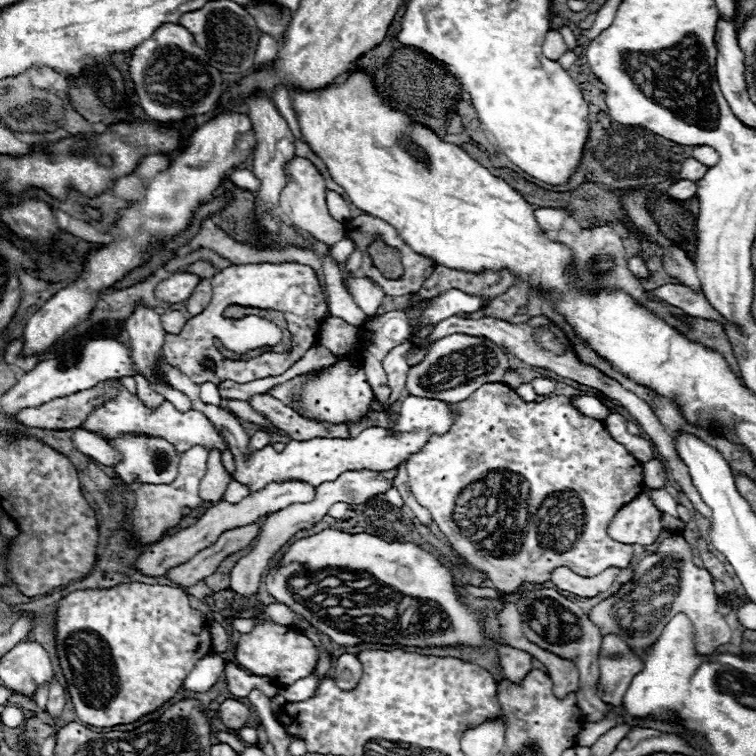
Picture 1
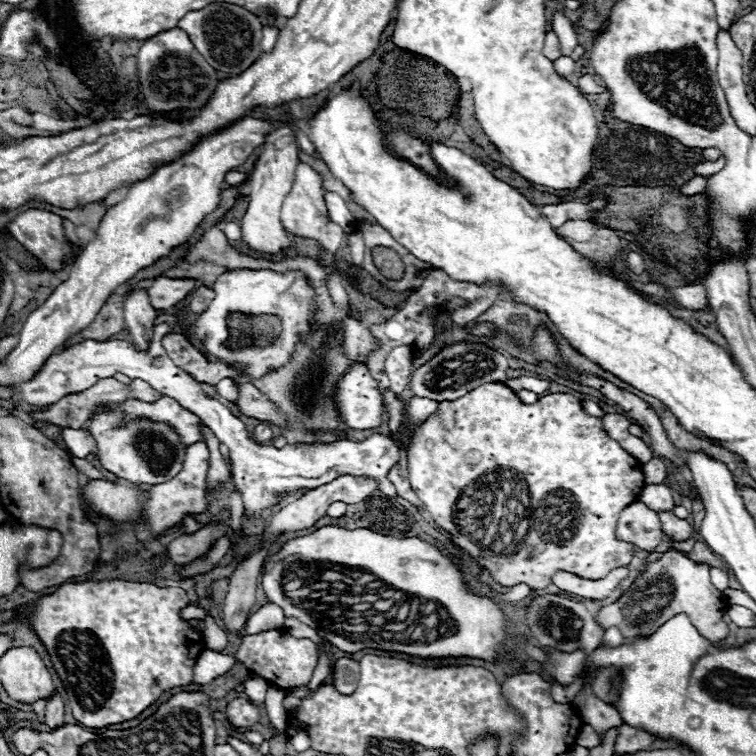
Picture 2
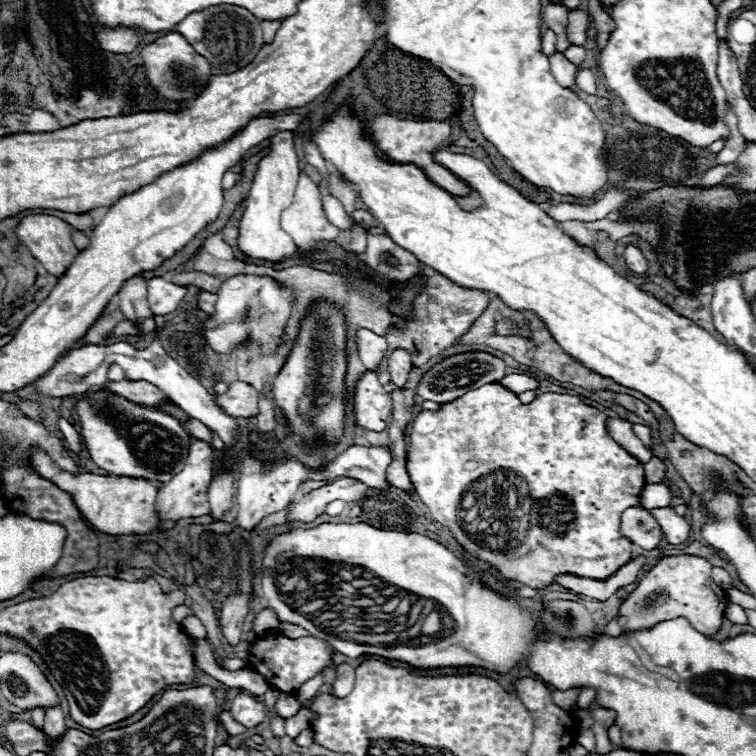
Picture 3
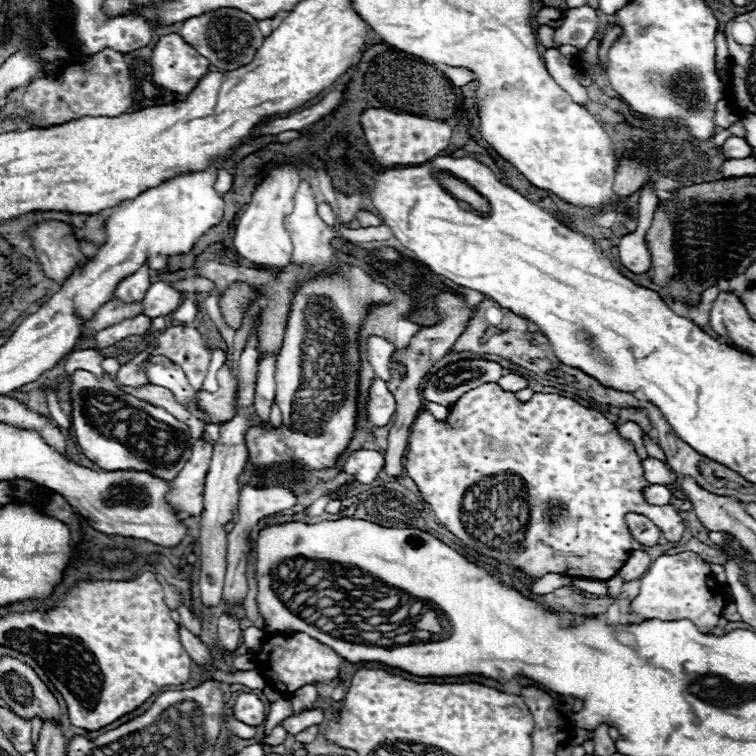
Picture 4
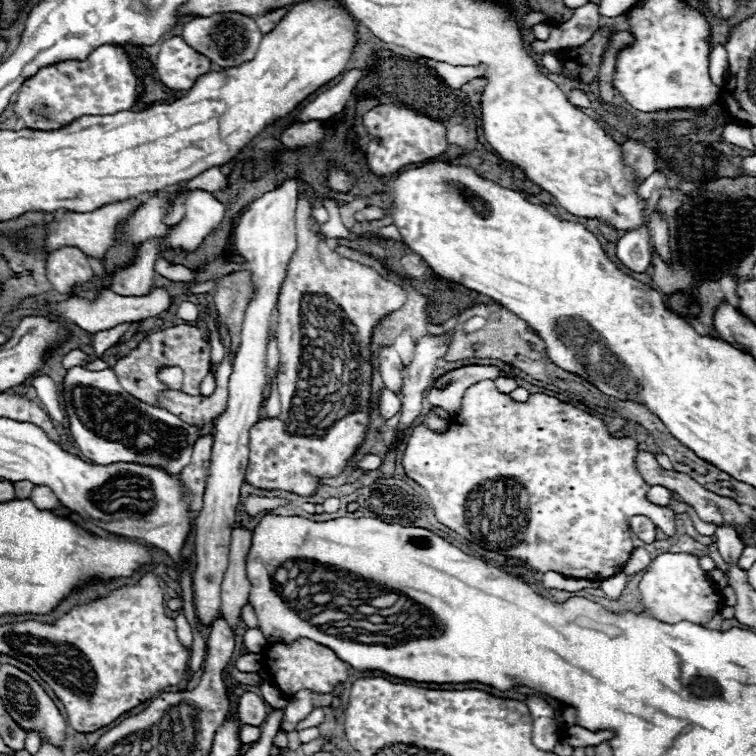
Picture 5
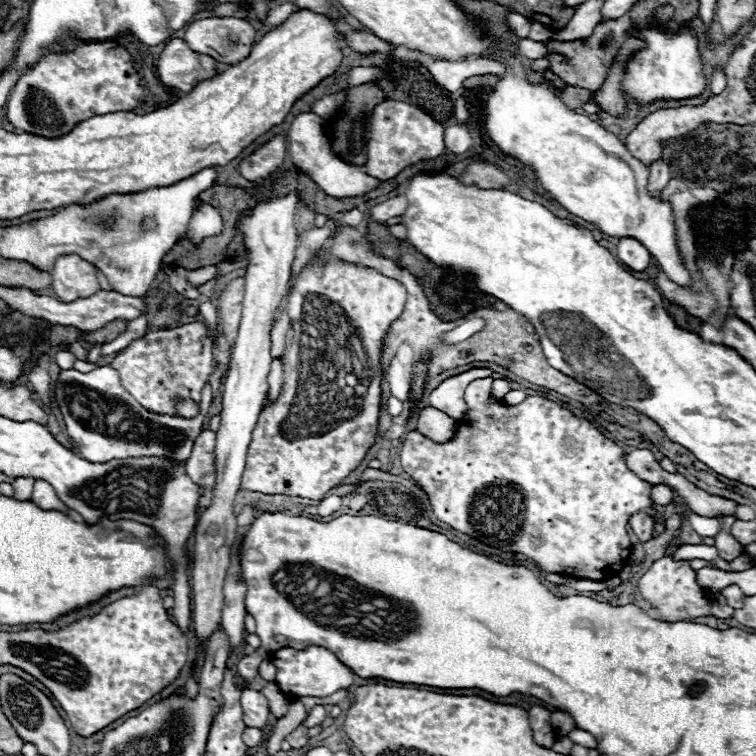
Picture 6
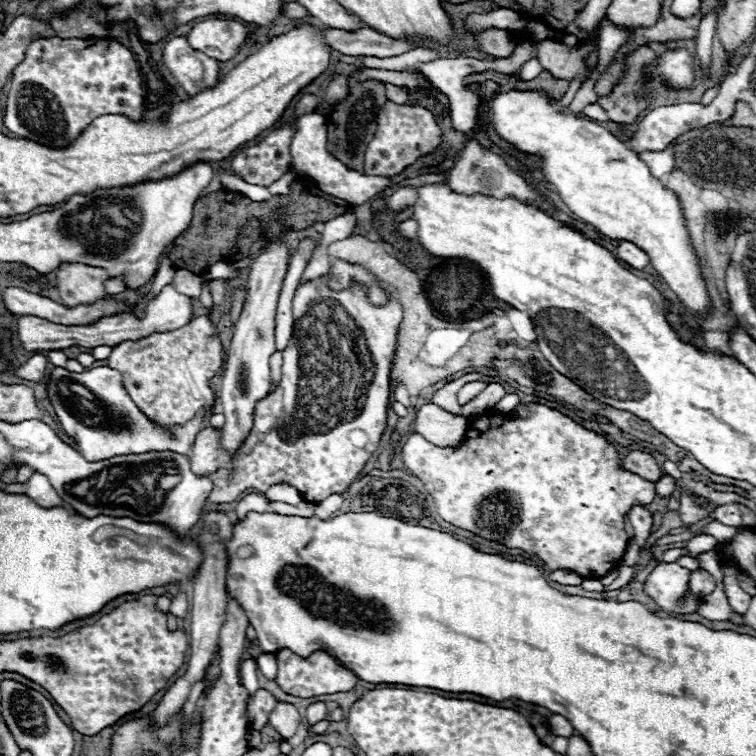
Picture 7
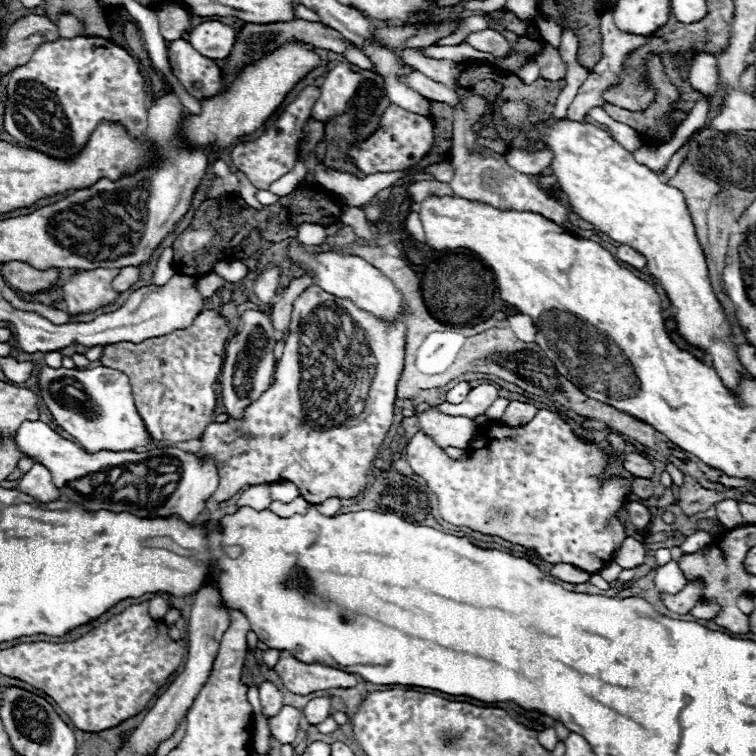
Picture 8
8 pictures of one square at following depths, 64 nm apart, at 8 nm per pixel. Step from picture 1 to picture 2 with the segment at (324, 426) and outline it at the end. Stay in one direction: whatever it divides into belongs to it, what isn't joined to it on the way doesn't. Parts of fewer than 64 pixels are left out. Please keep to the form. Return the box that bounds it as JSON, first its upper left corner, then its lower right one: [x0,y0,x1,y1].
[234,384,286,428]

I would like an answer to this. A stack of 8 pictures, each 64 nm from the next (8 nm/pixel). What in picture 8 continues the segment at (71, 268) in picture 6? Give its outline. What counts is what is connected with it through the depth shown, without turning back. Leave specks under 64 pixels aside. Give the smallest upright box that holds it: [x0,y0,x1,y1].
[62,268,118,314]

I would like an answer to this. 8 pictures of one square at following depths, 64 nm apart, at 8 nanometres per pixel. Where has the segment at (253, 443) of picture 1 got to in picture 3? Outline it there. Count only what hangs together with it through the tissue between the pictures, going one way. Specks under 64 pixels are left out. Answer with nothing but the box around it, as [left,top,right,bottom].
[258,396,276,434]

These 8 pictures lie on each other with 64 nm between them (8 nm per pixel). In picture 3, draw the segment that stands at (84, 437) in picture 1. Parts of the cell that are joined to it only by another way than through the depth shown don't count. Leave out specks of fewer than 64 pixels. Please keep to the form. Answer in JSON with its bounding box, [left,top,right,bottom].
[58,420,84,456]

